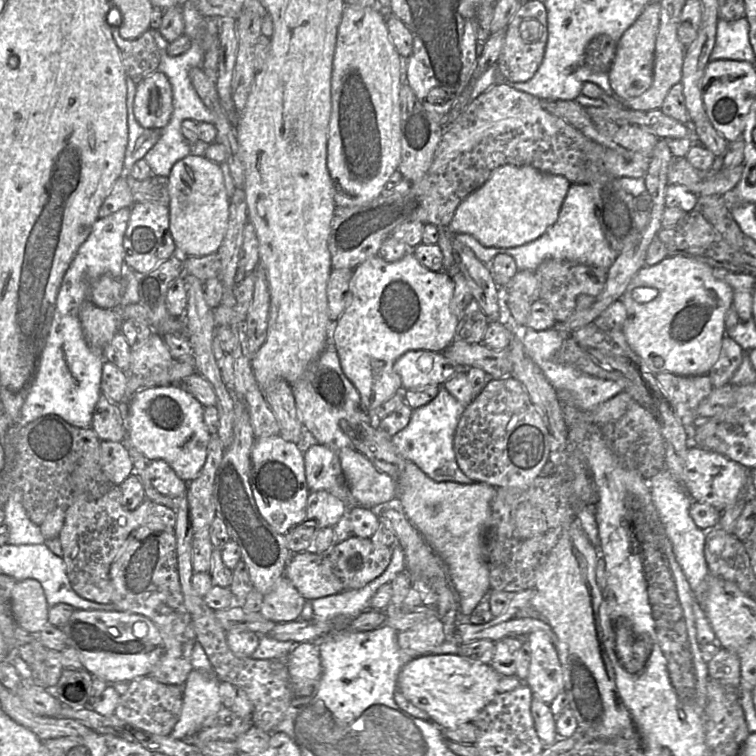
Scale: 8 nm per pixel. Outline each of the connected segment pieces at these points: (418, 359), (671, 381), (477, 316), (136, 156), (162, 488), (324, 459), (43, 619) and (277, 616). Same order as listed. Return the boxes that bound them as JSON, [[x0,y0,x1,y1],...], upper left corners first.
[[394,351,470,391],[655,372,712,429],[454,299,489,344],[124,76,162,173],[143,460,188,498],[304,443,359,507],[11,578,50,634],[260,575,307,624]]

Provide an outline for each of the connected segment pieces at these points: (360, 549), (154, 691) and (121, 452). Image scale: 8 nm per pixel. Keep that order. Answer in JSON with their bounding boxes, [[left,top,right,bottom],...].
[[327,536,392,589],[115,676,183,736],[100,441,135,486]]

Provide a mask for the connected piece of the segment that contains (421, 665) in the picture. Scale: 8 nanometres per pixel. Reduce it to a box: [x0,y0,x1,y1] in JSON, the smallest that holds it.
[397,654,501,731]

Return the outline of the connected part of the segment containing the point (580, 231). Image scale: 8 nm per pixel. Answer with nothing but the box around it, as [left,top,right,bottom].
[455,183,619,272]

